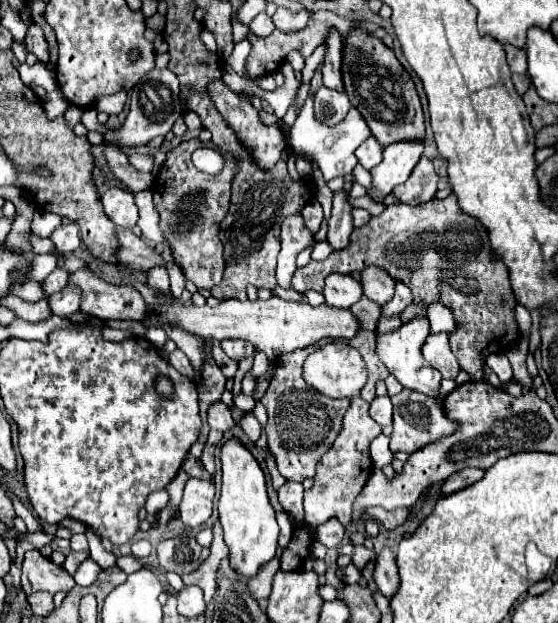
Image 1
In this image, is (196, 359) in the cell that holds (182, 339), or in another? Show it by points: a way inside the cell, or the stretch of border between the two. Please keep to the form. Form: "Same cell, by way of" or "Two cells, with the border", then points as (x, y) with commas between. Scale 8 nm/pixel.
Same cell, by way of (191, 349)

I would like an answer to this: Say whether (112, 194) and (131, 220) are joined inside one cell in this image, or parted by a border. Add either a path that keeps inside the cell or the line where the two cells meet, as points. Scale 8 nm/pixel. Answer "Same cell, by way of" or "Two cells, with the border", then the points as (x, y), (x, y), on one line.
Same cell, by way of (127, 204)

